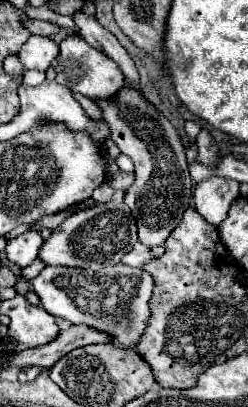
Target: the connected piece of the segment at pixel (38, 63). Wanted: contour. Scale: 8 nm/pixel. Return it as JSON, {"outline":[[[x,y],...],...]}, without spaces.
{"outline":[[[30,36],[18,52],[24,70],[38,70],[38,72],[46,72],[56,56],[58,56],[58,44],[42,36]]]}

